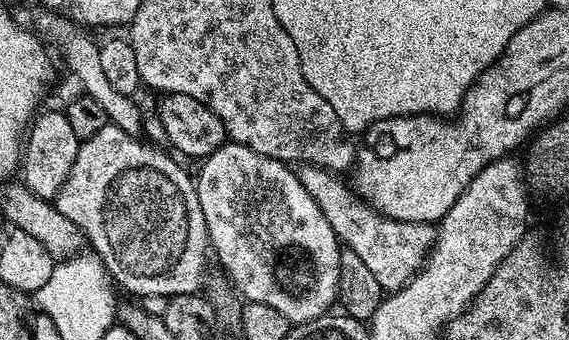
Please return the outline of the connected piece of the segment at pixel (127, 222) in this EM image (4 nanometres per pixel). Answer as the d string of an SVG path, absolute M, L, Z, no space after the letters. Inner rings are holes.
M107 124L104 128L100 128L100 132L96 132L96 136L85 139L79 145L76 152L76 164L72 164L72 172L68 172L68 180L64 180L64 188L60 188L56 205L61 214L68 216L68 220L72 220L72 224L76 224L82 229L85 241L93 250L93 253L102 260L110 278L119 287L122 285L130 293L139 294L143 300L149 300L154 297L168 299L168 268L166 268L164 262L170 262L170 254L174 254L174 250L178 250L182 246L182 240L184 240L184 222L182 222L182 206L180 206L178 194L174 194L174 186L170 186L170 182L158 172L158 168L166 168L166 164L174 163L175 159L169 153L157 150L154 146L145 146L141 142L142 140L141 137L124 132L119 126L113 124Z

